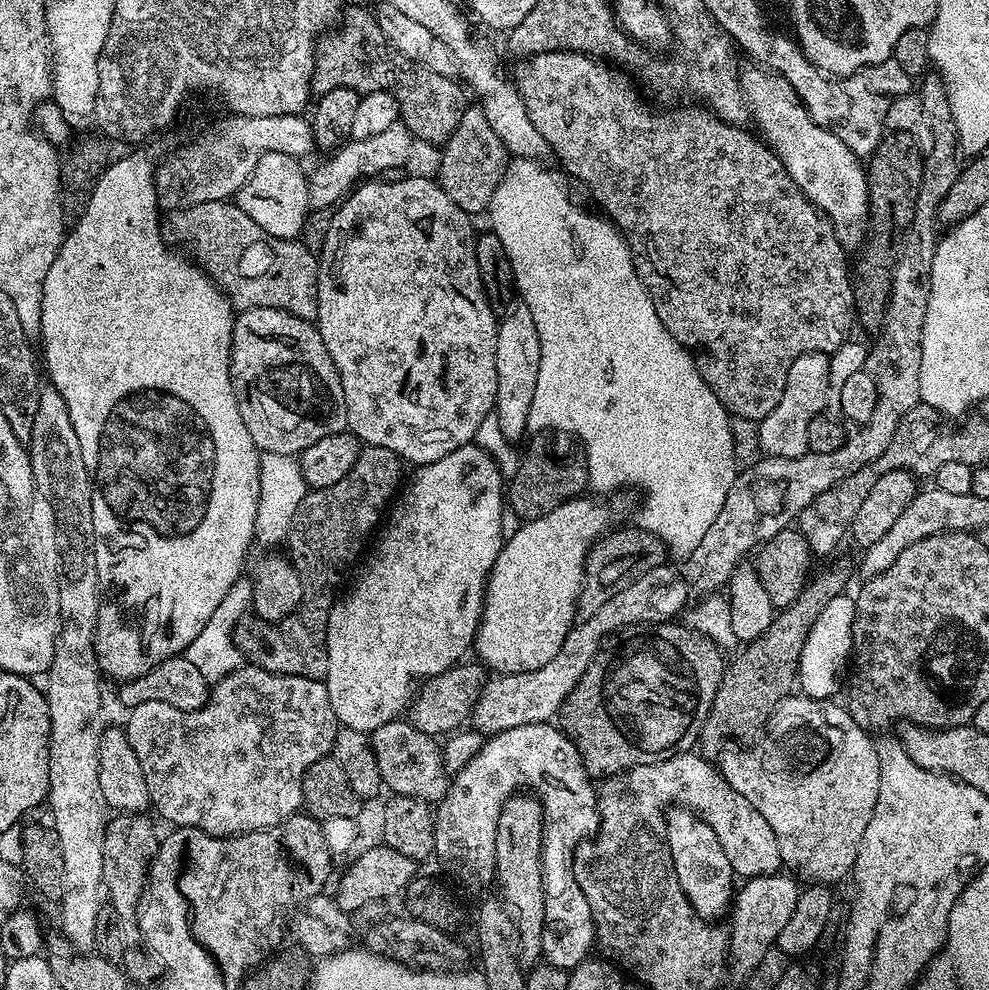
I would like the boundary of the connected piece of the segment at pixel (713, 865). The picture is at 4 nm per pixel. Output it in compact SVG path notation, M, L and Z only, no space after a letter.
M669 807L664 824L665 842L669 844L678 886L684 891L690 906L701 920L719 921L719 916L729 911L734 899L734 873L717 835L706 822L684 807Z

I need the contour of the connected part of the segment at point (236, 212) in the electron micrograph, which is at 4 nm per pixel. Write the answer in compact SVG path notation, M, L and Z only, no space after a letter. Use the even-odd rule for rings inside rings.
M211 200L169 211L161 219L160 233L168 245L183 250L204 269L233 309L245 312L273 308L315 321L320 277L317 253L310 251L299 239L283 240L266 234L266 230L236 203Z

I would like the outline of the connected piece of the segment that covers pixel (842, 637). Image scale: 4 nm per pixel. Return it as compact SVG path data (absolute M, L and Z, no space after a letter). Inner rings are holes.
M845 594L833 598L822 609L822 614L818 614L800 654L798 688L803 695L815 700L832 700L839 688L841 691L842 681L845 679L852 655L852 627L855 613L855 599Z

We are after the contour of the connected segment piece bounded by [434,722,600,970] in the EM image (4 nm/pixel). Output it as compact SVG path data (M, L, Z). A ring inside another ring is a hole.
M545 722L543 724L527 724L526 726L514 726L514 730L502 730L501 732L493 732L485 739L481 749L474 754L470 762L466 762L460 770L454 773L448 785L447 794L438 801L434 808L434 819L436 822L436 850L435 859L440 859L440 864L461 884L464 888L469 888L472 892L480 892L489 883L493 883L496 875L496 831L498 830L498 814L502 814L502 806L506 806L506 802L510 797L519 793L521 790L527 790L531 795L539 800L541 807L544 808L544 849L542 850L542 866L544 867L544 901L546 902L546 922L542 930L542 956L547 963L555 966L555 968L563 968L571 970L586 959L589 959L591 948L596 944L596 927L592 921L590 914L590 902L586 902L586 894L582 894L582 886L578 886L578 882L574 878L574 870L572 869L572 855L576 852L576 847L586 839L595 837L600 831L600 810L598 807L598 792L594 787L593 777L589 776L588 771L584 768L584 763L580 757L580 752L575 744L560 731L555 723Z

